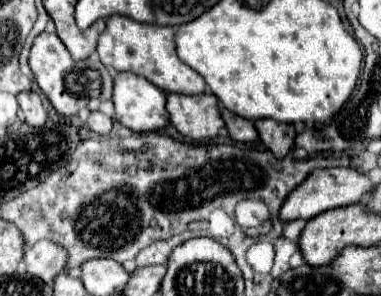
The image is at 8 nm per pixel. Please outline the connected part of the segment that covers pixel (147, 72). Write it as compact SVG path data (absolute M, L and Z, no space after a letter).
M109 16L107 28L99 36L99 58L111 72L133 72L155 86L159 86L165 94L181 92L181 94L201 94L205 92L207 84L193 68L183 64L175 52L175 30L171 26L157 26L157 24L141 24L127 16Z

